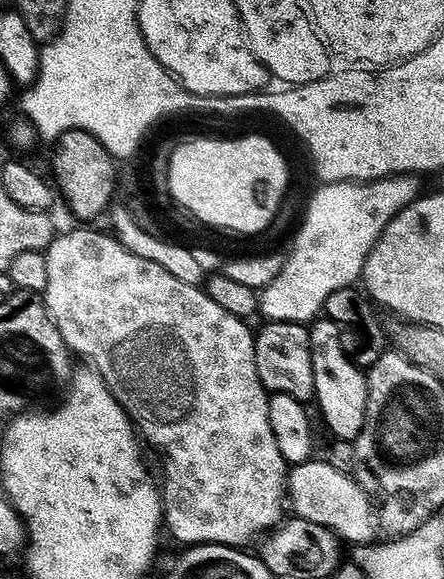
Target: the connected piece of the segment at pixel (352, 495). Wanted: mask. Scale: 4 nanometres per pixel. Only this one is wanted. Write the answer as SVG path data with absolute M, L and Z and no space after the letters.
M311 458L304 463L293 465L288 472L287 489L291 509L299 519L316 522L332 529L347 543L364 546L373 543L380 532L377 519L372 516L372 506L363 488L355 477L342 473L327 460Z

